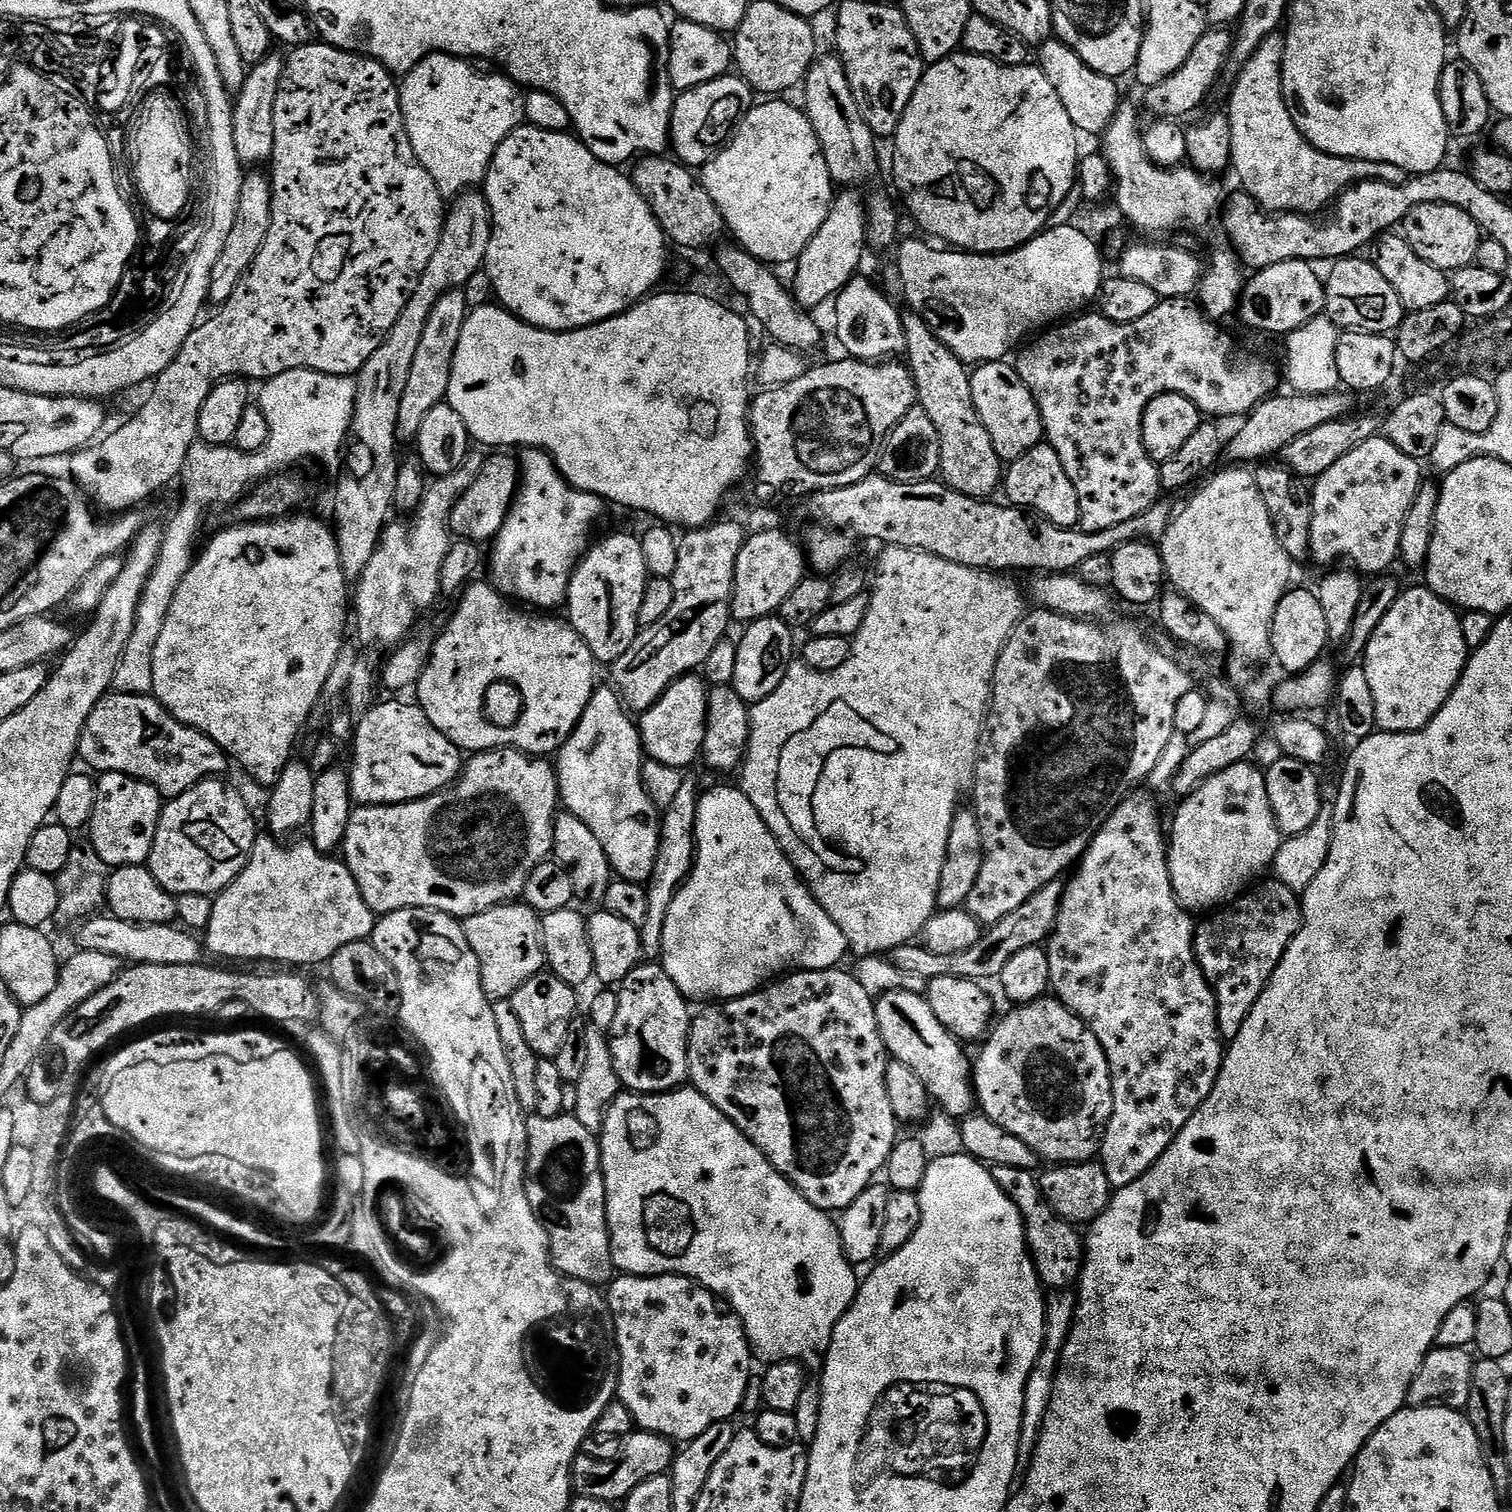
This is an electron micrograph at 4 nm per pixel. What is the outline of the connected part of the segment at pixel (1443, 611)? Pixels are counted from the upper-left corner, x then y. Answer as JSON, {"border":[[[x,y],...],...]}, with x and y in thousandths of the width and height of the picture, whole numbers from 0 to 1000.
{"border":[[[944,388],[929,388],[922,401],[917,403],[914,411],[911,411],[911,417],[909,417],[909,419],[905,423],[901,435],[903,449],[906,450],[906,456],[909,458],[910,480],[912,483],[937,484],[946,478],[951,470],[954,470],[954,467],[964,454],[972,433],[970,422],[967,422],[966,408],[966,405],[961,400]]]}

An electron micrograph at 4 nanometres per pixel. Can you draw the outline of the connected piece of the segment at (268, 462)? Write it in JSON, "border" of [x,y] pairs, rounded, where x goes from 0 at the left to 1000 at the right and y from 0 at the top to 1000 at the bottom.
{"border":[[[195,243],[174,252],[173,257],[175,257],[172,259],[171,269],[176,274],[176,279],[179,279],[179,290],[175,296],[170,299],[151,298],[148,307],[143,307],[144,297],[140,294],[130,292],[126,295],[126,300],[123,300],[118,317],[118,319],[122,320],[122,329],[114,345],[108,347],[107,364],[97,385],[97,390],[94,390],[89,419],[86,419],[86,425],[83,425],[81,438],[75,446],[74,454],[77,458],[89,460],[100,458],[102,454],[102,427],[104,427],[104,421],[107,419],[110,406],[112,406],[115,393],[118,393],[120,382],[123,382],[131,367],[132,351],[135,346],[145,336],[153,337],[158,333],[167,321],[179,315],[195,310],[193,309],[200,304],[210,304],[212,307],[226,306],[226,297],[233,284],[233,276],[235,274],[235,253],[233,249],[219,249],[204,243]]]}

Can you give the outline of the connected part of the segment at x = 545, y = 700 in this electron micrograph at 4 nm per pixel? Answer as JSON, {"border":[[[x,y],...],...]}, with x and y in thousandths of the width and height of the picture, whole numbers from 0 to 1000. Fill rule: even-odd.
{"border":[[[313,385],[307,390],[302,405],[297,409],[294,419],[288,421],[283,439],[274,456],[274,462],[282,475],[305,498],[341,495],[353,501],[364,501],[376,490],[390,464],[396,452],[395,438],[390,433],[390,427],[385,425],[378,413],[345,403],[331,394],[325,386],[317,386]]]}

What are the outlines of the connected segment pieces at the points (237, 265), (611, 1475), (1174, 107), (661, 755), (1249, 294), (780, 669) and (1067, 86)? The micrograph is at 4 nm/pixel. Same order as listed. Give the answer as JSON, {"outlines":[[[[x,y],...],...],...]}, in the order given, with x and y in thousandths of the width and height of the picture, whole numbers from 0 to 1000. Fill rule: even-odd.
{"outlines":[[[[171,113],[163,114],[160,120],[160,126],[157,128],[157,142],[155,146],[155,152],[149,157],[149,163],[147,163],[147,168],[144,168],[144,173],[142,173],[142,179],[139,179],[139,189],[138,190],[138,201],[145,202],[152,200],[155,192],[157,192],[157,187],[167,178],[168,171],[173,165],[176,160],[176,155],[179,155],[180,146],[180,120],[177,116],[171,116]]],[[[419,946],[409,956],[407,966],[394,966],[386,962],[382,963],[378,968],[378,983],[384,989],[412,993],[415,991],[419,983],[427,980],[427,978],[440,976],[444,972],[445,965],[446,955],[442,950]]],[[[800,20],[792,25],[790,33],[787,33],[787,38],[774,49],[769,54],[766,54],[763,58],[759,59],[757,63],[757,71],[765,78],[783,78],[788,74],[791,74],[796,69],[796,65],[802,61],[802,58],[807,53],[810,48],[810,42],[813,42],[815,36],[815,22],[812,20]]],[[[456,446],[446,450],[433,467],[423,474],[423,489],[429,503],[455,509],[464,500],[467,488],[467,472],[468,472],[469,453],[462,446]]],[[[854,172],[853,173],[845,173],[843,176],[837,176],[830,181],[831,183],[825,186],[819,202],[819,210],[825,217],[829,217],[831,220],[842,220],[846,224],[851,223],[853,220],[858,218],[864,216],[869,210],[876,208],[876,200],[877,194],[876,194],[876,186],[874,183],[870,180],[868,175],[864,172]]],[[[513,406],[500,410],[490,418],[492,419],[487,423],[488,436],[483,453],[488,462],[491,462],[497,467],[504,464],[504,462],[509,462],[509,459],[515,456],[517,448],[520,448],[520,443],[525,438],[528,426],[524,424],[524,416],[521,415],[520,411],[517,411]]],[[[698,25],[691,26],[687,30],[687,34],[687,44],[689,49],[692,49],[692,52],[696,55],[697,60],[700,60],[700,65],[702,65],[702,70],[705,70],[705,75],[708,75],[708,81],[710,81],[712,88],[717,89],[718,87],[720,90],[727,91],[732,86],[741,72],[742,64],[741,58],[738,56],[740,55],[736,51],[721,46],[721,44],[718,44],[718,41],[716,41],[716,38],[713,38],[713,36],[708,33],[708,30]]]]}

